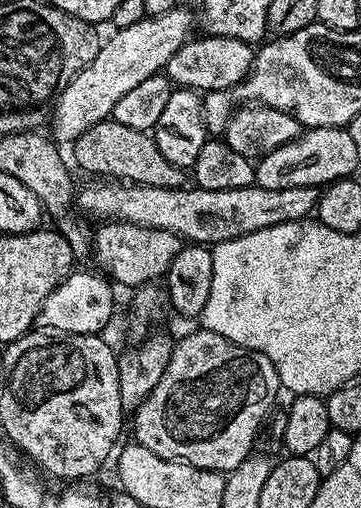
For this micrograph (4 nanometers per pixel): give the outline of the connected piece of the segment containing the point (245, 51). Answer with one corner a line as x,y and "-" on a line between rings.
201,34
179,46
179,50
171,54
163,72
174,85
192,88
201,94
215,90
231,90
247,78
253,68
254,55
254,45
248,40

